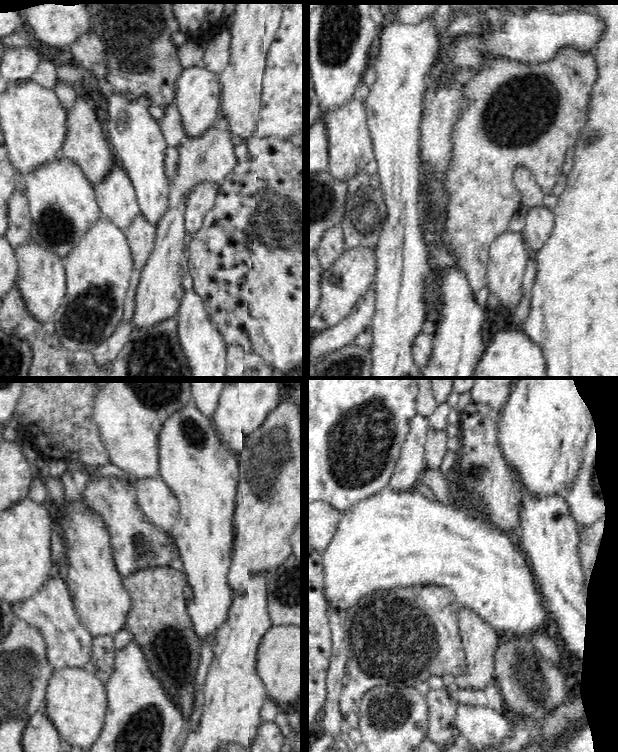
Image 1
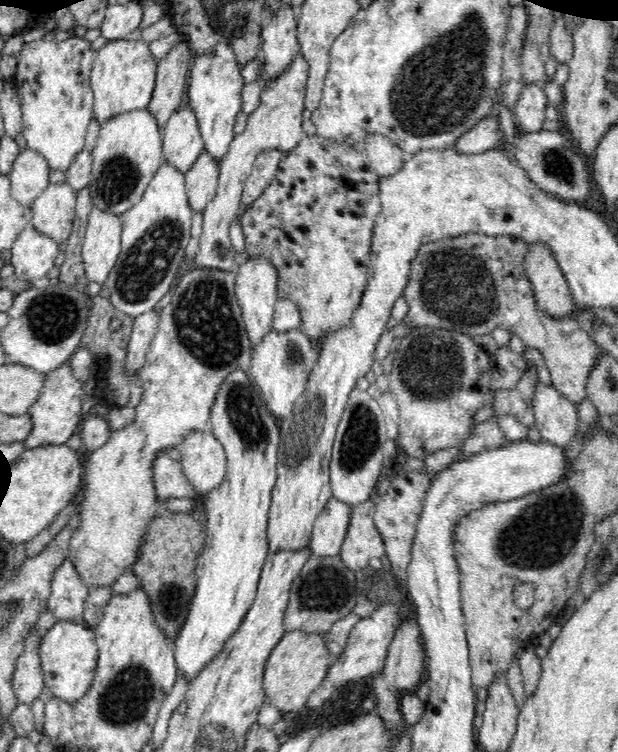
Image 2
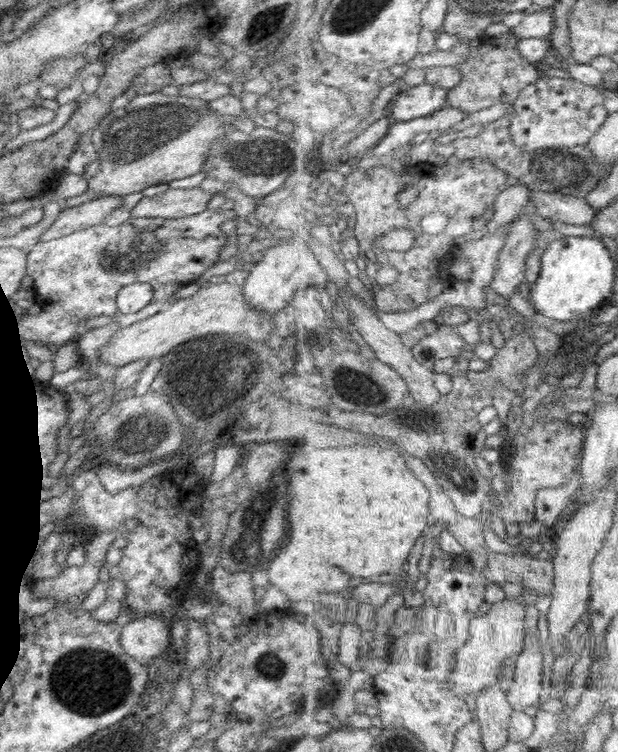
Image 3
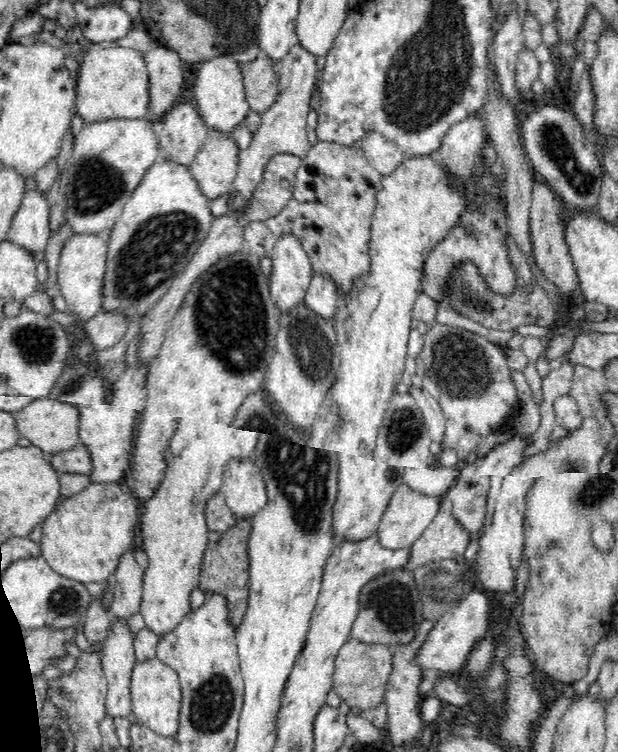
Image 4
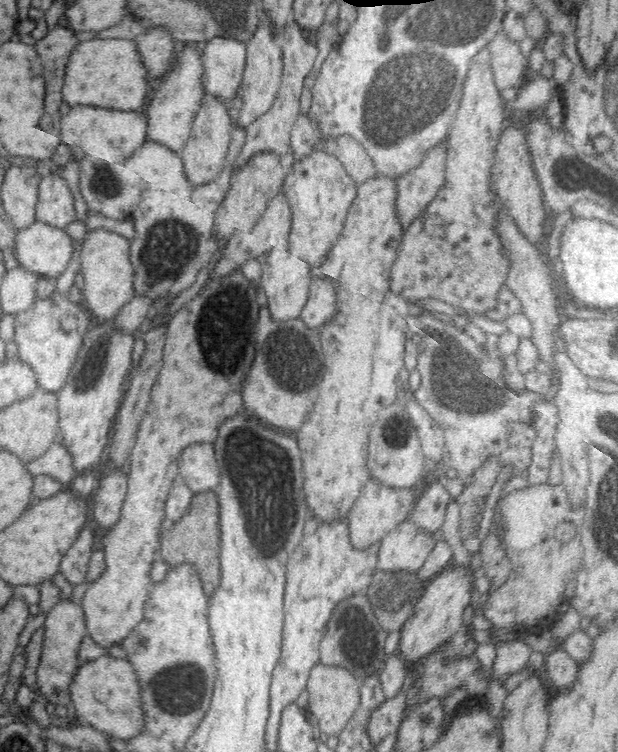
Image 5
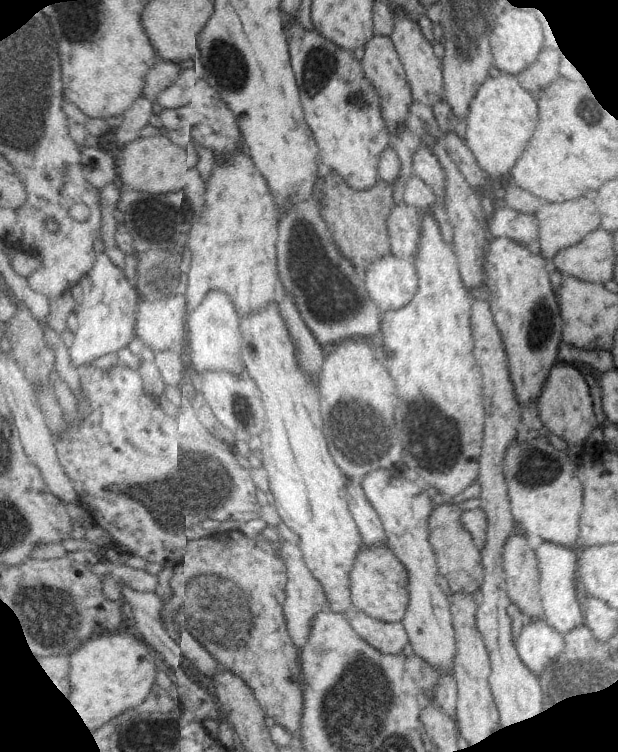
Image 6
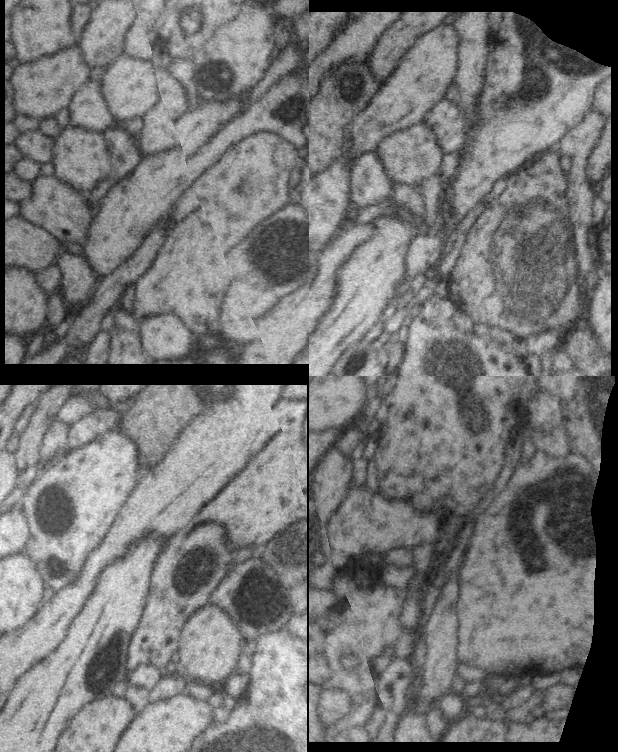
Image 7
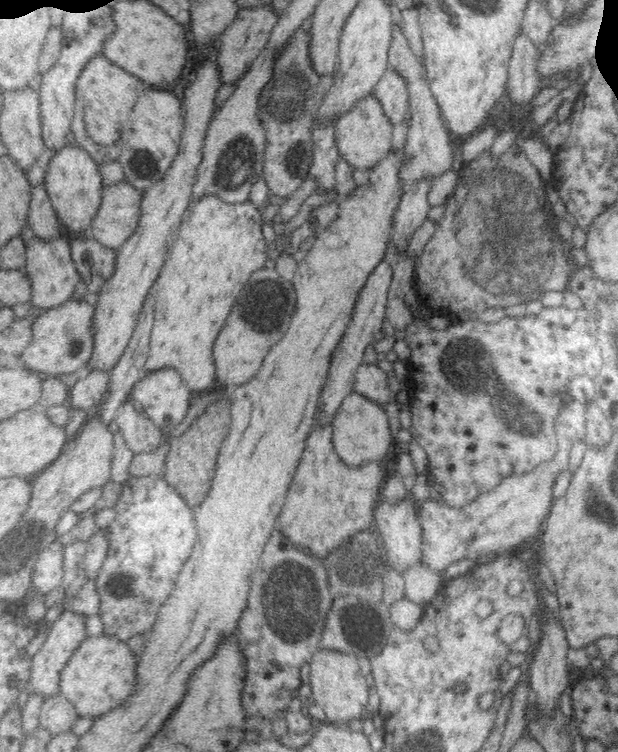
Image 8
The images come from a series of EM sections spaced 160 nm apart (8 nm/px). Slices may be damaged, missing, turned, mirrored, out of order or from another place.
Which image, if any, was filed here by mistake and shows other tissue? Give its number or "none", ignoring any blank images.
3

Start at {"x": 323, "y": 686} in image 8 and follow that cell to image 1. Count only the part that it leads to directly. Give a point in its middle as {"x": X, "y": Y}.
{"x": 285, "y": 663}

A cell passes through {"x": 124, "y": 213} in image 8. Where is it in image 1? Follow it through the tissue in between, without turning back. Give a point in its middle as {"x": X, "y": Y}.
{"x": 42, "y": 279}

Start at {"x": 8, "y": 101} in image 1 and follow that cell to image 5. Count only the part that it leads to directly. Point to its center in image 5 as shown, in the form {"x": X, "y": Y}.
{"x": 104, "y": 74}

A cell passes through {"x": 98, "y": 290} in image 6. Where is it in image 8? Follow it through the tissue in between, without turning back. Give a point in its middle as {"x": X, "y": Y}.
{"x": 501, "y": 520}

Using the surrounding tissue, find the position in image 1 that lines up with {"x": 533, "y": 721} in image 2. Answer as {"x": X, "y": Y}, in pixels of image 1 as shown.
{"x": 551, "y": 287}

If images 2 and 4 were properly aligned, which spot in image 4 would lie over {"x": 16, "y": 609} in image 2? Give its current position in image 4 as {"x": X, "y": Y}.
{"x": 96, "y": 638}

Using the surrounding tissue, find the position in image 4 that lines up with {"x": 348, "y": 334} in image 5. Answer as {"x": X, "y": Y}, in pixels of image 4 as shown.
{"x": 361, "y": 317}

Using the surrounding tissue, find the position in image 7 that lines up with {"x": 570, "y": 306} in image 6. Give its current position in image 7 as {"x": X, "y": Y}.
{"x": 84, "y": 184}

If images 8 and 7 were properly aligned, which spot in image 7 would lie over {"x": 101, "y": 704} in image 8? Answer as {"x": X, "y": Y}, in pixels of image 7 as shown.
{"x": 14, "y": 626}

